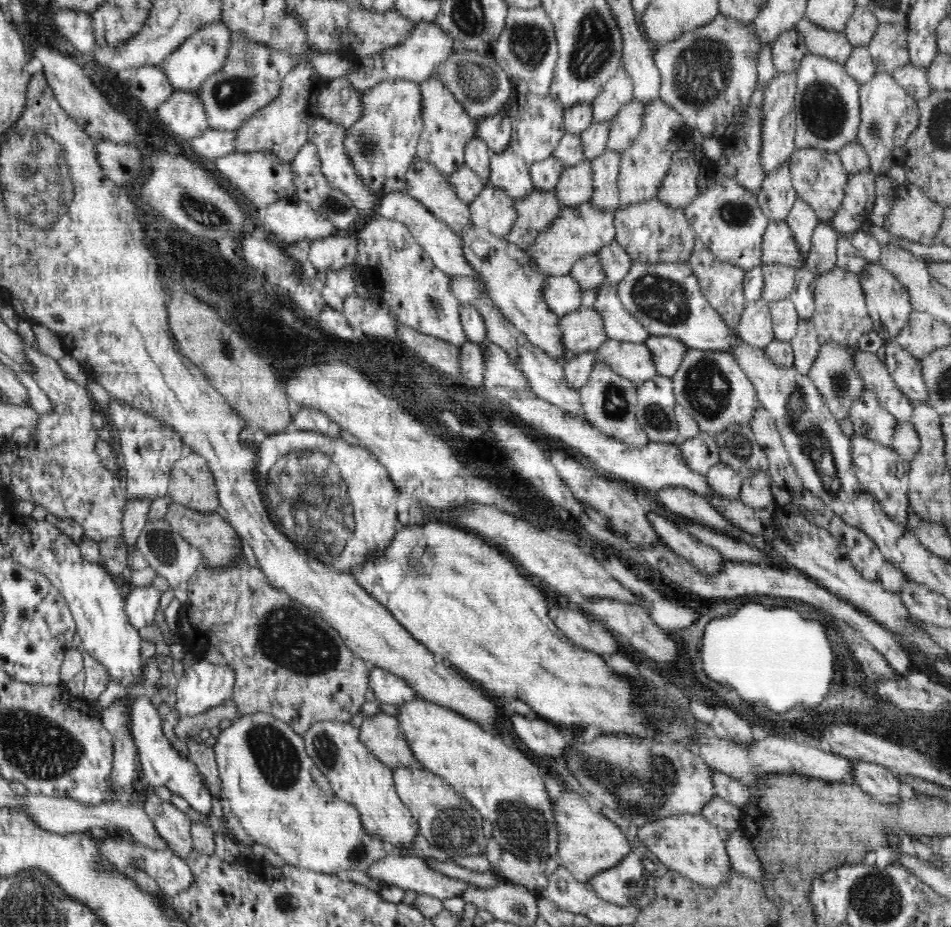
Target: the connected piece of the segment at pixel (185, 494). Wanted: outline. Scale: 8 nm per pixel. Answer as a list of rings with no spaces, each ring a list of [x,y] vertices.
[[[193,451],[187,457],[176,460],[169,476],[167,494],[172,501],[198,512],[214,513],[220,508],[214,475],[208,469],[206,459]]]

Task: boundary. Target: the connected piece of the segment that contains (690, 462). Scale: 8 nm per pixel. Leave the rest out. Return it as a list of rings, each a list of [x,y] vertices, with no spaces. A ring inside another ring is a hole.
[[[701,431],[695,437],[677,442],[686,466],[698,474],[705,475],[711,466],[721,462],[719,445],[716,444],[715,437],[710,433]]]

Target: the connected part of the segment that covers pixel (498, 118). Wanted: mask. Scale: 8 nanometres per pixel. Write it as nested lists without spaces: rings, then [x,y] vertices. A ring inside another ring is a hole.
[[[502,106],[496,114],[477,121],[476,136],[484,140],[491,152],[502,152],[509,146],[512,122]]]

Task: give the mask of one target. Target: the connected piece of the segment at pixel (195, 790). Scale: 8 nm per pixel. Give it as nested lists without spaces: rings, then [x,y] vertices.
[[[146,696],[136,698],[136,700],[132,700],[129,708],[131,708],[129,713],[132,715],[130,716],[130,724],[128,724],[130,735],[132,735],[138,751],[140,770],[143,771],[143,776],[151,785],[151,789],[165,786],[169,791],[172,791],[172,795],[178,795],[186,800],[192,810],[212,816],[213,796],[209,788],[204,785],[202,773],[188,757],[183,758],[180,756],[178,750],[164,736],[162,731],[163,720],[160,719],[157,709],[152,705],[149,698]]]

